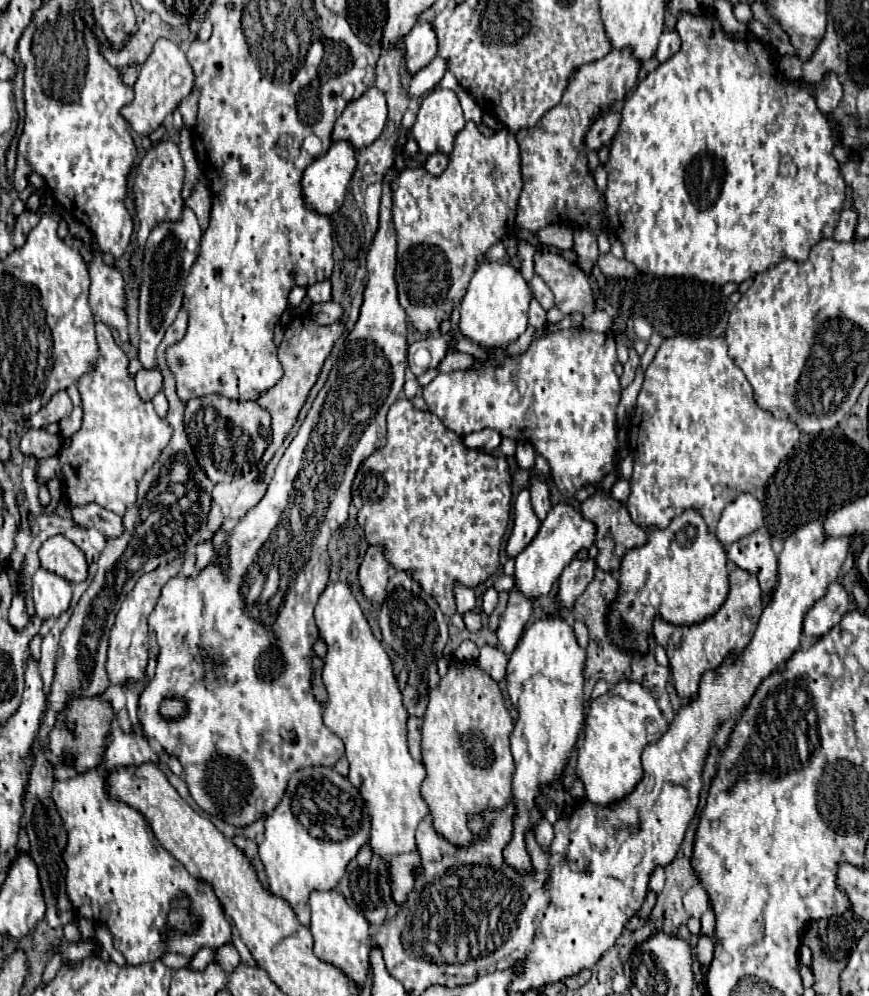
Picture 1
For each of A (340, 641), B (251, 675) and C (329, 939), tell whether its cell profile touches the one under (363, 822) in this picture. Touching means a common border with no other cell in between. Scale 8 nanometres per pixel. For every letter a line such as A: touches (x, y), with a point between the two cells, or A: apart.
A: touches (366, 805)
B: touches (289, 780)
C: touches (309, 900)

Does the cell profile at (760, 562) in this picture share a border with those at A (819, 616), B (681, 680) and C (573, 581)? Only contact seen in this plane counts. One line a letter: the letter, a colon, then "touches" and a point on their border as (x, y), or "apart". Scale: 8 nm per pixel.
A: apart
B: touches (757, 581)
C: apart

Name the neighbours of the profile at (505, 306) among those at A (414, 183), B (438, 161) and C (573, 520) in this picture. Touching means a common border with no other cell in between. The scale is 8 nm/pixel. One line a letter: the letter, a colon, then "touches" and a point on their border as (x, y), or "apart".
A: touches (467, 285)
B: apart
C: apart

